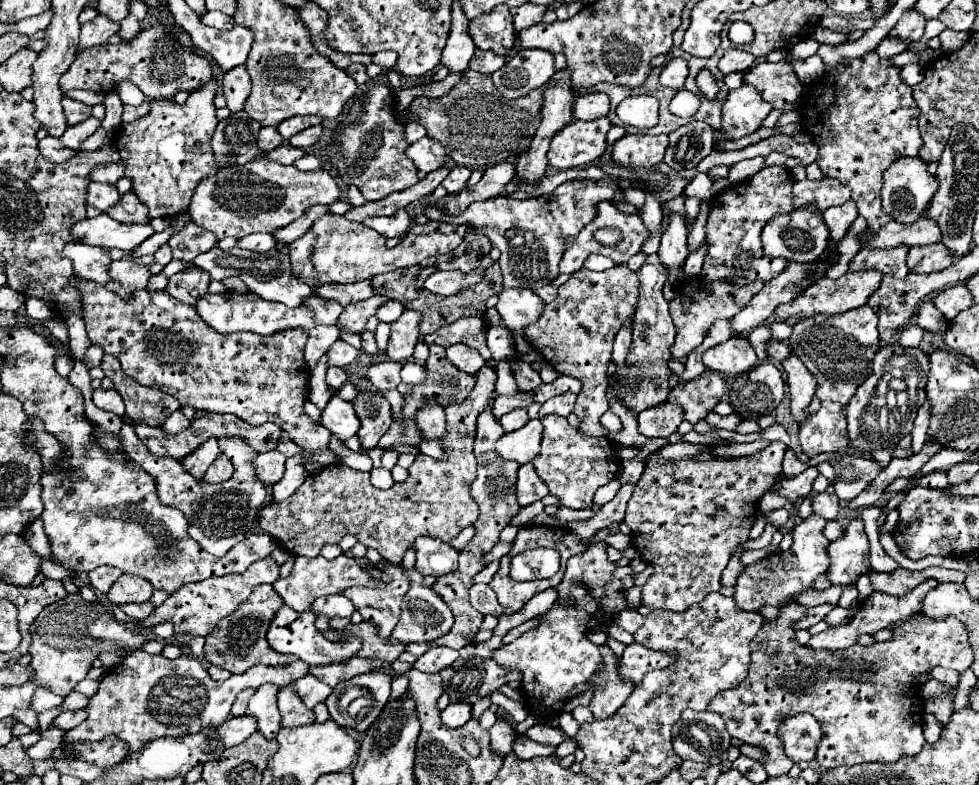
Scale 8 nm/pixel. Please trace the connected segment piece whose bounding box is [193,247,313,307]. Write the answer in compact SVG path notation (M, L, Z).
M217 247L217 249L211 249L209 253L201 253L201 257L195 257L193 265L203 269L205 273L209 273L211 279L217 279L217 281L237 275L251 293L255 293L263 299L269 299L269 301L283 303L287 307L299 307L301 301L309 293L313 293L313 289L309 289L309 285L305 285L305 281L297 281L295 277L291 277L289 255L285 255L277 249L271 249L267 253L253 253L253 251L243 251L243 249L239 251L235 247L229 251L223 251Z

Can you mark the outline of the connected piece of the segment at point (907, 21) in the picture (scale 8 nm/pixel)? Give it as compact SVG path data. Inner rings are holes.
M913 7L909 11L903 13L903 17L899 19L899 23L891 29L891 37L905 37L911 41L919 41L923 37L925 31L925 23L927 19L923 15L919 15Z

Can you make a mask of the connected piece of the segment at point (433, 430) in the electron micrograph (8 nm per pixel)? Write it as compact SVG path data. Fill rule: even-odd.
M429 401L423 409L417 411L417 427L421 427L423 439L435 439L439 441L445 433L445 413L443 407L435 401Z

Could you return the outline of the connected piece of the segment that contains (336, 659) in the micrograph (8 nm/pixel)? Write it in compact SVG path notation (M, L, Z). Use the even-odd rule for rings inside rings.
M283 605L275 619L273 619L273 625L269 627L269 633L267 633L267 641L269 645L277 651L277 653L291 653L291 655L297 655L301 661L305 661L307 665L327 665L327 663L347 663L349 659L353 659L359 649L361 649L361 639L359 637L347 637L343 641L327 641L315 627L315 615L313 611L295 611L287 605Z

